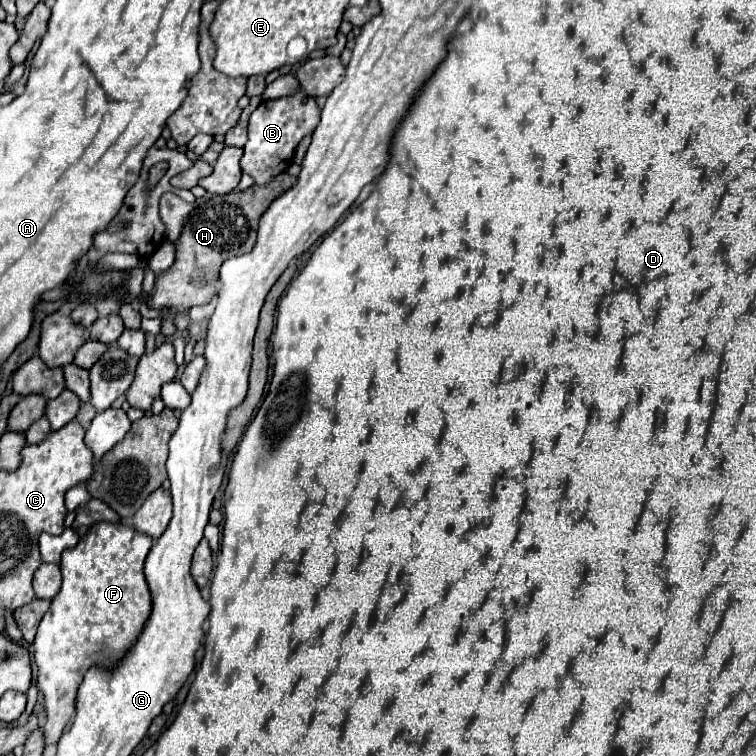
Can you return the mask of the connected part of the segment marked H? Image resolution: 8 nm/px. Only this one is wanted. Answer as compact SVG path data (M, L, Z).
M280 173L270 185L258 187L252 185L246 191L232 191L226 195L218 195L196 207L188 217L184 231L176 243L176 261L174 265L156 277L156 291L148 301L150 307L176 307L176 309L190 309L194 305L206 305L218 293L218 271L226 259L244 255L252 251L256 245L256 231L258 221L266 213L272 201L284 195L288 189L296 185L296 177L288 173Z

